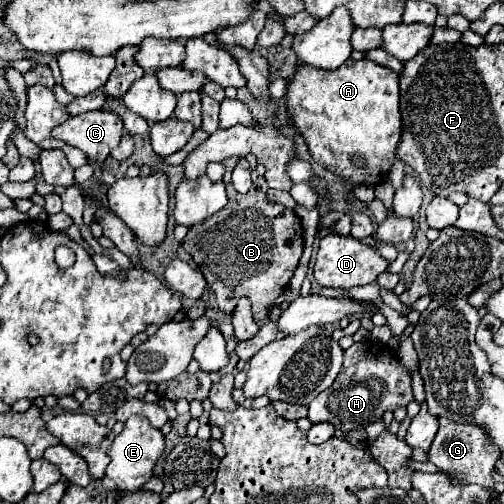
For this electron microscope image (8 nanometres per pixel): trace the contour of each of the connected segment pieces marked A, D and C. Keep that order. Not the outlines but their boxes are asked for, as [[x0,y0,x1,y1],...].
[[287,60,401,186],[313,234,387,288],[51,110,123,183]]

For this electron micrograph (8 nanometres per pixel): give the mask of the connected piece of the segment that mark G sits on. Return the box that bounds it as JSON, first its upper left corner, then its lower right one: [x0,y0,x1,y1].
[429,418,499,488]

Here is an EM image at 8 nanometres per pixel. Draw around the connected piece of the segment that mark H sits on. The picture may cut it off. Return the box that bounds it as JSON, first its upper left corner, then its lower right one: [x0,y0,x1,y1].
[307,340,411,432]

